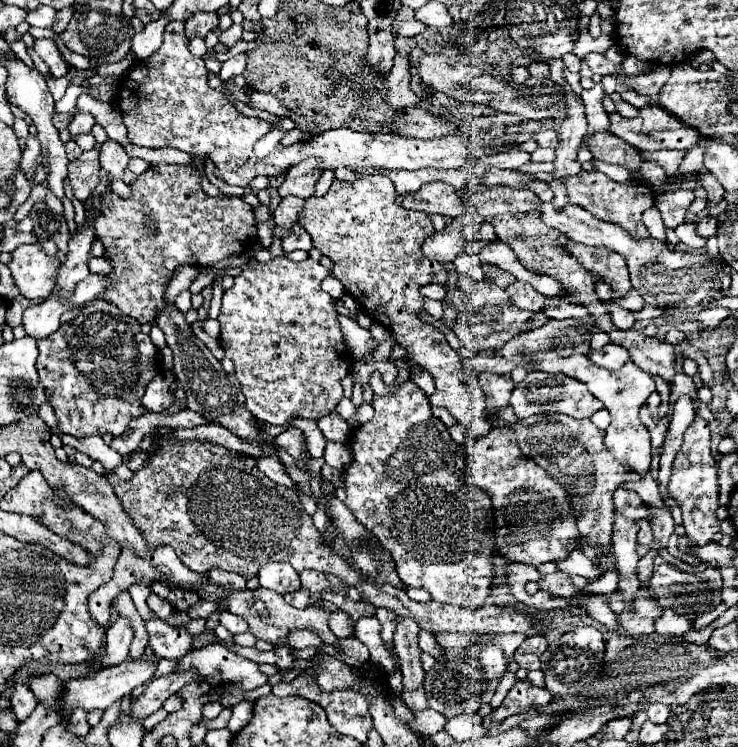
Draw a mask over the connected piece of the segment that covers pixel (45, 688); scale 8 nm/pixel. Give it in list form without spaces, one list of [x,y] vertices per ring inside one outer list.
[[[43,675],[43,677],[33,677],[31,679],[31,691],[35,693],[35,697],[43,703],[53,703],[61,689],[63,689],[63,683],[55,677],[55,675]]]

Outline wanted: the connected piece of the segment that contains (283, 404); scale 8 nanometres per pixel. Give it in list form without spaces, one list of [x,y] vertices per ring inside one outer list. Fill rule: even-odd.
[[[279,257],[241,271],[241,275],[235,277],[233,289],[223,293],[219,343],[225,357],[235,363],[235,377],[241,383],[247,409],[263,423],[285,425],[293,417],[317,421],[329,415],[343,397],[341,379],[349,373],[349,359],[337,321],[337,309],[331,303],[331,295],[321,291],[321,281],[327,273],[329,269],[313,259],[295,263],[289,257]]]

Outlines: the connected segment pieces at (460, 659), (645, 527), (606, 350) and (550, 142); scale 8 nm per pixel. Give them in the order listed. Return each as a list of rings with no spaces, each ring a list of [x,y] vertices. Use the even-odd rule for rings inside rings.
[[[497,645],[485,647],[463,647],[463,649],[447,649],[443,659],[437,661],[425,673],[425,693],[429,707],[439,711],[445,719],[463,715],[463,713],[477,713],[483,703],[489,703],[501,677],[507,671],[507,661],[503,649]]]
[[[639,521],[639,525],[641,525],[641,529],[639,529],[639,535],[637,535],[637,541],[641,543],[641,545],[651,545],[653,543],[653,531],[651,531],[651,525],[649,525],[649,521]]]
[[[609,343],[601,349],[589,349],[585,355],[593,365],[599,365],[605,369],[619,369],[629,359],[629,351],[621,345],[615,345],[615,343]]]
[[[541,131],[541,133],[535,133],[533,139],[537,141],[539,147],[551,147],[555,149],[559,145],[559,139],[557,139],[557,133],[555,131]]]

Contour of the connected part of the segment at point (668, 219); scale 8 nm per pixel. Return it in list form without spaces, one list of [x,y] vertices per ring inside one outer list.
[[[681,189],[675,193],[663,193],[657,195],[655,205],[663,215],[663,223],[667,229],[675,229],[677,225],[681,225],[685,221],[685,213],[691,205],[691,201],[695,199],[695,193],[691,189]]]

